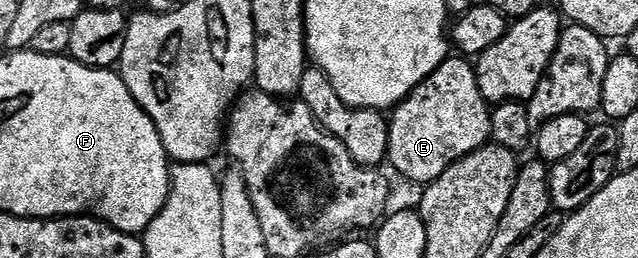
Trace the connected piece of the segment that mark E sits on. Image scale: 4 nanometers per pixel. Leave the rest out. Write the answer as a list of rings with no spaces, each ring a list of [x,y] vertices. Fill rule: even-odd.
[[[452,55],[391,110],[387,160],[406,180],[427,187],[454,162],[489,144],[491,135],[490,105],[478,91],[473,62]]]

